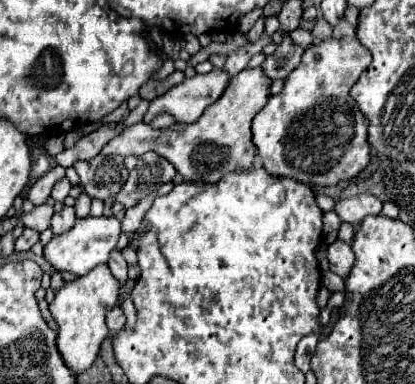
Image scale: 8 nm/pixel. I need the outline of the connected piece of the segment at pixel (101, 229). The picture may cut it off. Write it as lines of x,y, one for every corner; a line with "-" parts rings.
89,216
89,218
77,220
73,230
53,236
51,242
45,246
43,256
57,272
71,272
75,276
83,276
89,270
93,270
97,264
107,264
111,250
117,246
119,234
121,234
121,224
115,216
111,218

